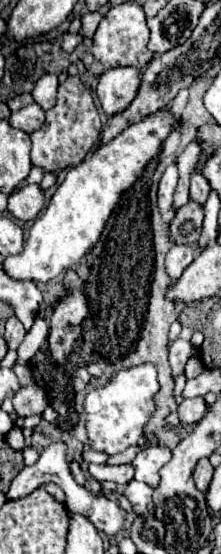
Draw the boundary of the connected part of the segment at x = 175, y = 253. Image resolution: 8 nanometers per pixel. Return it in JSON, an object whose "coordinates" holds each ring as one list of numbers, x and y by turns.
{"coordinates":[[174,245,168,251,164,265,166,265,166,271,168,271,172,283,176,283,176,279,180,279,182,271,194,261,194,257,196,257,196,249,190,245]]}

